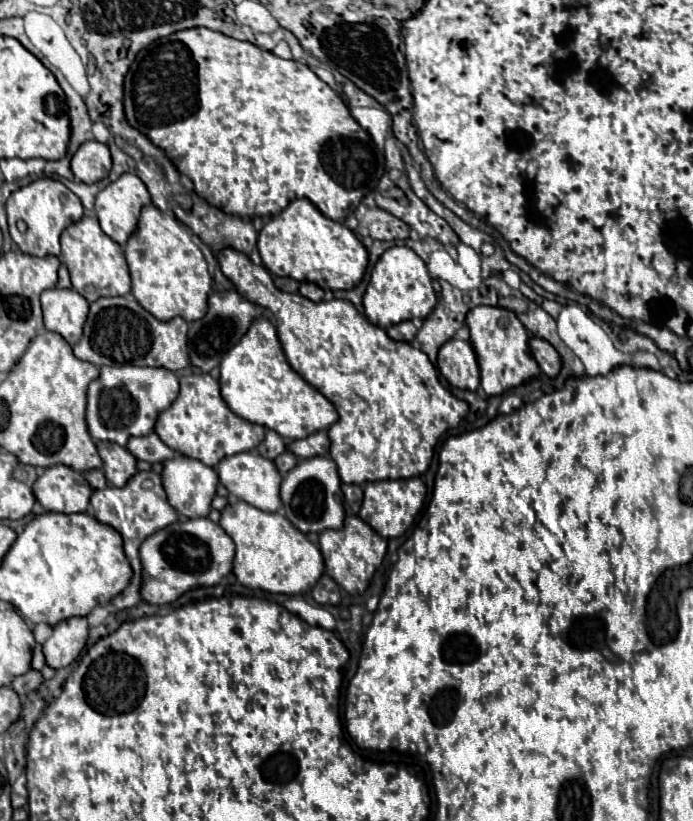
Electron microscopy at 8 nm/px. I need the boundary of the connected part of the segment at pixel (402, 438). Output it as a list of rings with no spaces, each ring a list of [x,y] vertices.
[[[223,251],[217,261],[241,295],[247,295],[247,299],[267,307],[275,315],[279,341],[291,367],[335,405],[339,421],[331,425],[329,439],[331,457],[337,463],[341,481],[365,485],[369,481],[411,479],[423,475],[431,465],[439,437],[445,431],[455,429],[469,413],[469,405],[439,383],[439,375],[427,355],[411,343],[389,339],[385,329],[373,325],[349,301],[333,299],[311,303],[299,293],[283,293],[275,289],[271,275],[247,259],[247,255],[239,255],[239,251]]]

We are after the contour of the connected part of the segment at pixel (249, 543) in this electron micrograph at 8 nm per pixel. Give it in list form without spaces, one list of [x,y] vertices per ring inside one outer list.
[[[233,501],[221,511],[219,525],[237,545],[233,573],[245,587],[269,593],[301,595],[311,591],[325,571],[321,551],[281,513],[267,513],[245,501]]]

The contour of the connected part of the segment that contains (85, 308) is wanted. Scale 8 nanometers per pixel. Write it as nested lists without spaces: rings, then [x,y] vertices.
[[[47,289],[41,295],[45,327],[59,333],[69,345],[79,343],[89,315],[89,303],[75,289]]]

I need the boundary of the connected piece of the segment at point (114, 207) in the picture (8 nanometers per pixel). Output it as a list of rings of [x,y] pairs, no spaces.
[[[127,173],[99,191],[95,199],[95,213],[101,229],[125,247],[127,239],[137,229],[141,209],[149,203],[151,197],[143,181],[137,175]]]

